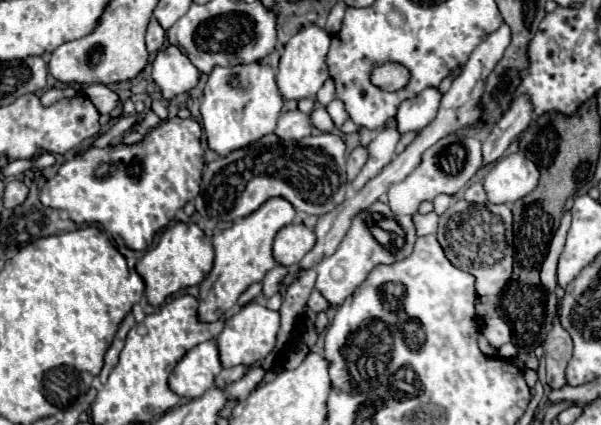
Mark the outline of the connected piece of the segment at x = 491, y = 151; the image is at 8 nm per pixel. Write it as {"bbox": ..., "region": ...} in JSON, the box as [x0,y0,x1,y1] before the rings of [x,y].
{"bbox":[482,94,534,164],"region":[[[526,94],[518,96],[512,102],[512,108],[490,130],[490,134],[484,142],[484,148],[482,148],[484,164],[498,160],[506,152],[510,142],[516,140],[520,136],[520,132],[524,132],[528,128],[532,116],[534,116],[534,106],[530,102],[530,96],[526,96]]]}

